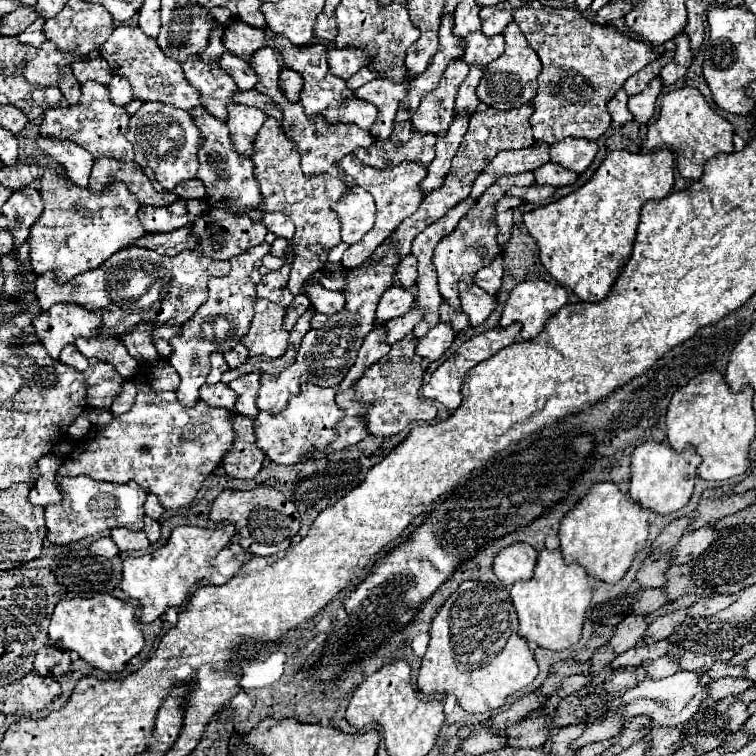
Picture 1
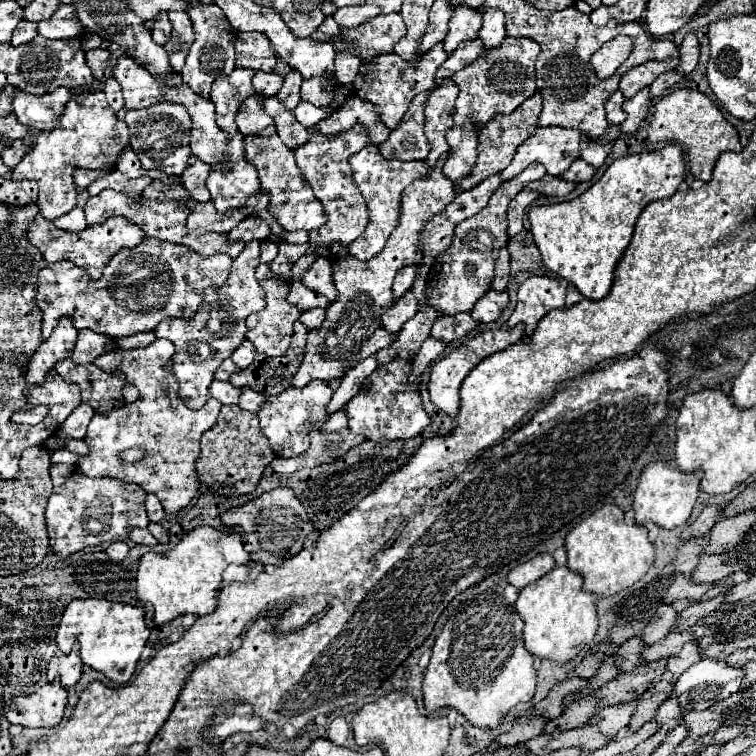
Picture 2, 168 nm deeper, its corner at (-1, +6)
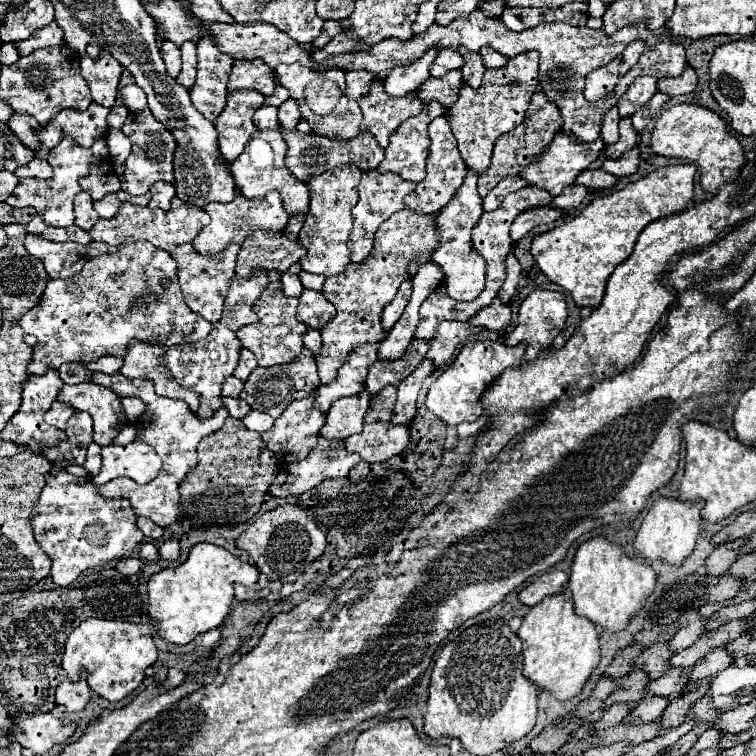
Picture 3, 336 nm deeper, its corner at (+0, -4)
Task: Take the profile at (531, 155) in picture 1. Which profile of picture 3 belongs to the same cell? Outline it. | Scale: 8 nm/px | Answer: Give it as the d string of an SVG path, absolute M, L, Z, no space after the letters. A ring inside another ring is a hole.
M556 134L552 140L552 146L548 146L542 152L542 156L540 156L540 160L536 160L536 164L528 164L528 168L524 168L524 172L520 172L520 178L528 180L530 184L536 184L540 188L546 188L552 196L558 196L566 186L574 184L574 178L600 156L602 148L604 148L604 142L600 138L592 144L588 144L574 136Z

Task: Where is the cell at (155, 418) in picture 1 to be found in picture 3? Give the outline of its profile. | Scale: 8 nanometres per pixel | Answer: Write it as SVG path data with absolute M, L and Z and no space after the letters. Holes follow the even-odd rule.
M94 372L92 374L92 382L106 384L118 396L138 396L146 404L146 416L144 416L144 420L140 420L136 424L136 430L138 430L136 440L152 446L158 452L158 456L162 458L162 470L148 484L136 484L134 480L128 480L128 478L116 478L116 480L110 480L108 484L98 486L98 492L104 498L128 498L132 508L134 508L134 512L136 512L136 516L146 516L154 524L158 524L162 528L174 524L178 520L178 514L180 514L178 484L198 464L198 460L196 460L196 446L198 446L198 442L204 436L208 436L208 434L212 434L212 432L222 428L224 420L228 418L228 410L220 408L216 414L212 414L212 418L198 420L184 400L172 400L172 398L158 396L154 392L154 382L152 380L142 380L142 378L128 380L120 372L116 372L116 374Z

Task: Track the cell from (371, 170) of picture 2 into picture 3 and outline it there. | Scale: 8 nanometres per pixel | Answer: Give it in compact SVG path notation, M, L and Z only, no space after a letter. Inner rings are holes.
M372 170L372 172L362 172L362 178L360 178L360 184L358 184L358 204L352 208L352 216L354 216L354 228L350 232L350 250L352 250L352 262L360 264L364 262L364 258L370 256L372 252L372 244L374 244L374 234L378 230L378 226L388 220L394 212L402 210L404 208L404 196L410 194L412 190L416 188L416 182L406 182L402 180L400 176L388 172L388 174L382 174L378 170Z

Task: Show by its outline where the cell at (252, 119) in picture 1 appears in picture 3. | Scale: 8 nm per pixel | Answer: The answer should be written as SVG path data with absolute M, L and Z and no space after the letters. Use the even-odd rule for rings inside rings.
M260 106L254 112L254 124L256 124L258 130L276 130L276 128L280 128L278 108L274 108L274 106Z

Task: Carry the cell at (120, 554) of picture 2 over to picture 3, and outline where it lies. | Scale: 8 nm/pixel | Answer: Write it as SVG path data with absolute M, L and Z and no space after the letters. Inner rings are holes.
M120 558L120 560L116 562L116 570L118 570L120 574L124 574L124 576L136 574L142 566L144 566L144 564L142 564L138 558Z

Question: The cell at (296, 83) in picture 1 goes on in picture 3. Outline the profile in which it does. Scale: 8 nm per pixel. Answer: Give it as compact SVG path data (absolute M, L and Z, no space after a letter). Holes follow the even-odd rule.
M288 98L288 100L278 108L278 120L280 120L282 128L286 128L286 130L294 130L294 128L296 128L296 124L300 122L300 110L298 110L296 100Z

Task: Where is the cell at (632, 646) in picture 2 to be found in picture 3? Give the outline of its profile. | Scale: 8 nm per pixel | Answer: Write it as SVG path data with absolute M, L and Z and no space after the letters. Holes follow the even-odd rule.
M654 644L640 652L634 666L644 668L644 672L648 672L650 678L660 678L664 672L670 670L668 666L670 656L672 656L672 650L668 648L668 644Z

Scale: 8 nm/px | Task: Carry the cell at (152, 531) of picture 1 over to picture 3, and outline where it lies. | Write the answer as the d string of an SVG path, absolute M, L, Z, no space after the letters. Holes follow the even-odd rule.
M166 540L166 542L162 542L160 548L158 548L158 552L160 552L160 556L166 558L166 560L178 560L178 556L180 556L178 540Z

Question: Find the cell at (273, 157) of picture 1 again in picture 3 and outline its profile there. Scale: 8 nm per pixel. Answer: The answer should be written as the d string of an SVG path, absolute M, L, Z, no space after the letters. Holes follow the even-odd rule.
M282 136L278 140L252 138L246 144L244 152L230 164L230 172L234 176L236 188L240 190L240 194L244 198L260 198L268 190L278 190L280 196L282 196L282 204L284 204L286 212L290 214L290 218L306 216L308 200L310 200L308 186L304 182L296 180L296 176L292 176L292 172L288 172L288 168L284 164L284 156L286 156L286 144L284 144Z

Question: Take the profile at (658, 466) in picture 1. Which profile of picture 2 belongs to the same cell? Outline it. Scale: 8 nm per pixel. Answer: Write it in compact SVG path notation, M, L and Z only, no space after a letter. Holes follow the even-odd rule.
M651 462L645 472L639 478L639 486L635 490L635 502L633 502L633 510L635 510L635 520L637 524L645 526L645 524L657 524L661 528L673 530L677 526L683 526L695 506L695 500L699 496L699 480L701 476L693 474L685 474L681 470L673 470L669 468L665 462Z

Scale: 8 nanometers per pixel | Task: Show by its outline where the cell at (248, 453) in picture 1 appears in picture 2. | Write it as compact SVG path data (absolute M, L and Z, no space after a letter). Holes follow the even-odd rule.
M223 406L215 426L201 436L201 456L197 458L195 468L199 482L207 486L209 492L217 496L237 498L251 494L257 488L263 470L271 464L273 458L273 448L259 428L257 414L249 414L239 406Z

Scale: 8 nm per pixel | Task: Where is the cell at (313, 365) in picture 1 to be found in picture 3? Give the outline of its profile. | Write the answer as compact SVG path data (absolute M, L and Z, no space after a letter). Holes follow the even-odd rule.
M402 208L394 212L376 232L374 250L362 264L348 264L342 274L328 276L322 294L328 302L336 306L336 316L320 330L322 350L316 356L320 384L328 384L336 378L336 370L344 364L348 352L366 342L380 342L386 336L384 326L380 326L384 306L394 298L398 286L410 280L422 264L432 258L432 252L440 244L440 232L436 228L434 216L424 216Z

